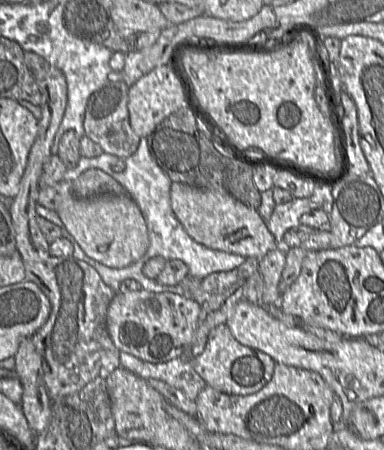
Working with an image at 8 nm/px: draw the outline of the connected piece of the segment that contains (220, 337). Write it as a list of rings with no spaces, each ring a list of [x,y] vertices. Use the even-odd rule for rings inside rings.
[[[226,324],[212,329],[204,350],[191,360],[191,365],[207,385],[228,395],[251,395],[271,379],[276,362],[267,354],[240,344]]]

